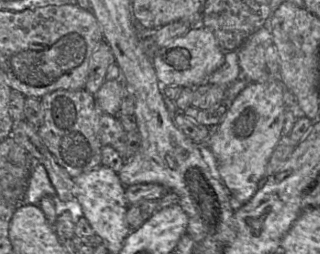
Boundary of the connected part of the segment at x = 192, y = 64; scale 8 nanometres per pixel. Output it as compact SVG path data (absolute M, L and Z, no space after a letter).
M194 25L161 49L152 58L157 79L166 86L195 88L208 82L209 76L220 68L225 60L225 51L220 47L213 32L202 25Z

